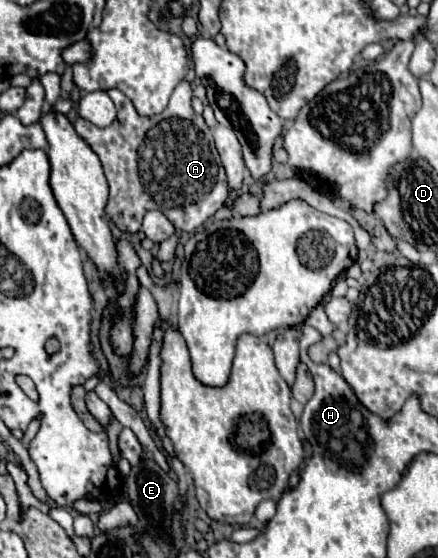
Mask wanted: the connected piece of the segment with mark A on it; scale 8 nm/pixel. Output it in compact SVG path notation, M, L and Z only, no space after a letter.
M182 80L174 88L164 112L154 118L142 118L120 90L110 90L108 94L116 102L118 110L118 116L110 126L98 128L84 118L78 118L74 124L78 136L88 142L102 162L104 176L110 186L106 206L108 218L122 232L136 234L142 226L142 216L148 210L158 210L174 224L174 228L194 232L224 206L228 186L214 146L198 144L198 128L208 126L192 108L194 94L190 84Z

